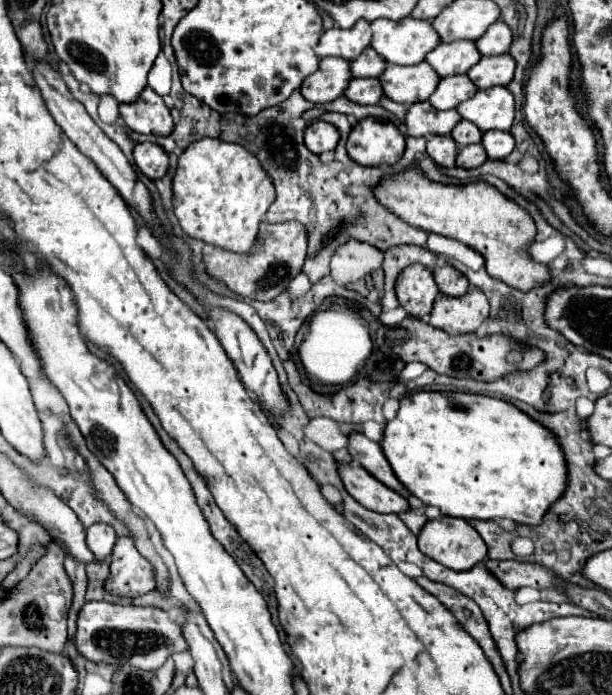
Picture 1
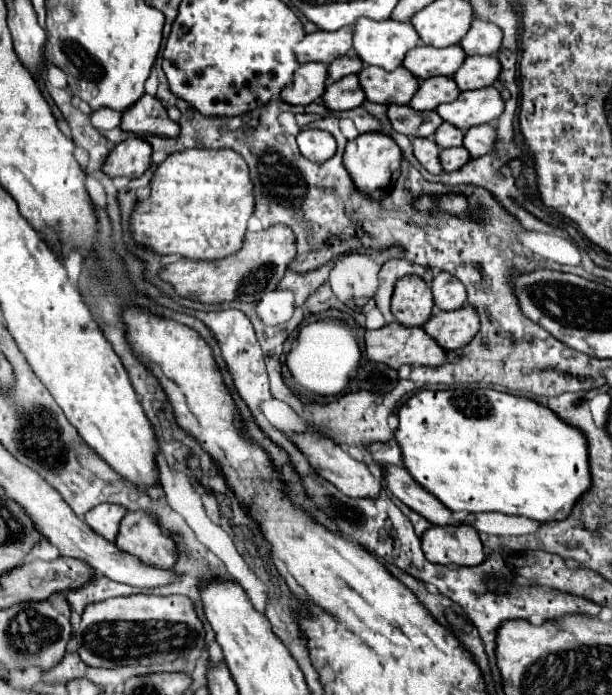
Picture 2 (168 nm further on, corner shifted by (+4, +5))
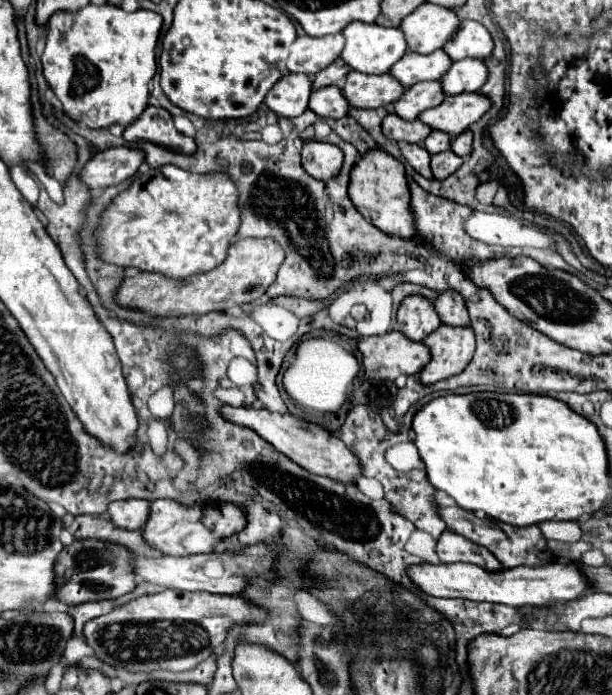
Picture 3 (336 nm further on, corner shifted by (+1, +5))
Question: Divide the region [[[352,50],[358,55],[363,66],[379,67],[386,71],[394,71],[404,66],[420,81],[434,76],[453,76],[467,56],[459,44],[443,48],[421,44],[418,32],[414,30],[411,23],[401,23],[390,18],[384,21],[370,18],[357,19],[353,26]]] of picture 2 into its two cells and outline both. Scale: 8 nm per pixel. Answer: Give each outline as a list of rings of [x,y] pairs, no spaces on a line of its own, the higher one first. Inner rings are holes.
[[[361,18],[357,19],[353,26],[352,50],[358,55],[363,66],[379,67],[386,71],[397,70],[402,66],[402,60],[405,59],[406,54],[420,45],[418,32],[409,22],[401,23],[390,18],[384,21]]]
[[[421,44],[402,60],[402,66],[420,81],[434,76],[451,77],[466,59],[461,45],[436,48]]]

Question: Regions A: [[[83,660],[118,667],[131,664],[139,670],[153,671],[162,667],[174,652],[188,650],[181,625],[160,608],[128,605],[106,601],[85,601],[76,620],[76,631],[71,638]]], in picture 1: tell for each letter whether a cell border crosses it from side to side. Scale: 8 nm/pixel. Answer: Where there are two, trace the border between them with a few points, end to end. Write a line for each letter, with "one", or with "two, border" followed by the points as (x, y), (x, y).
A: one

